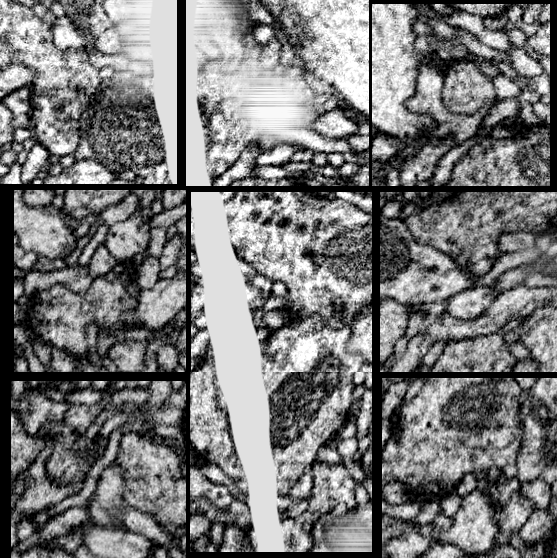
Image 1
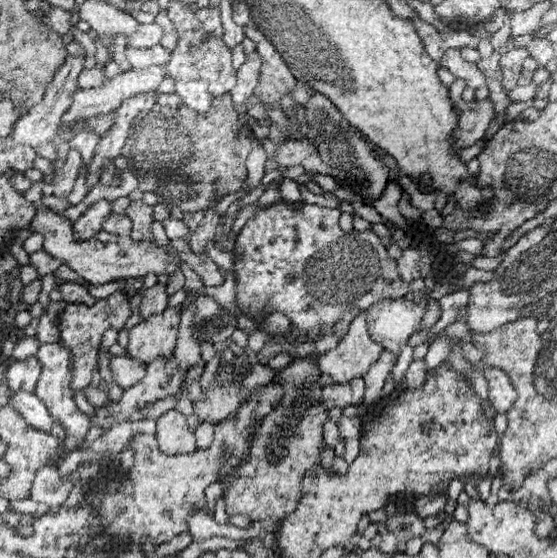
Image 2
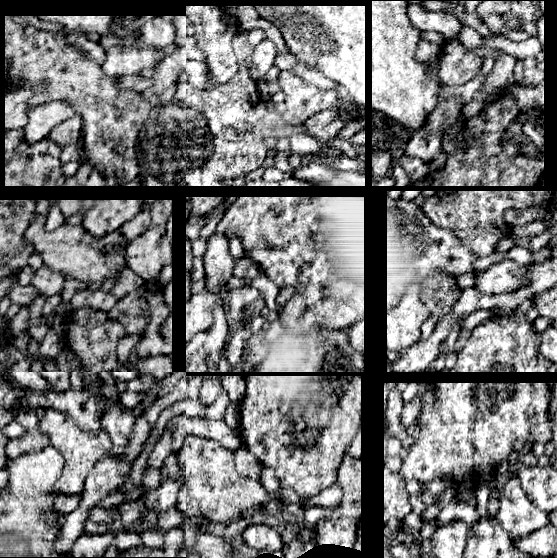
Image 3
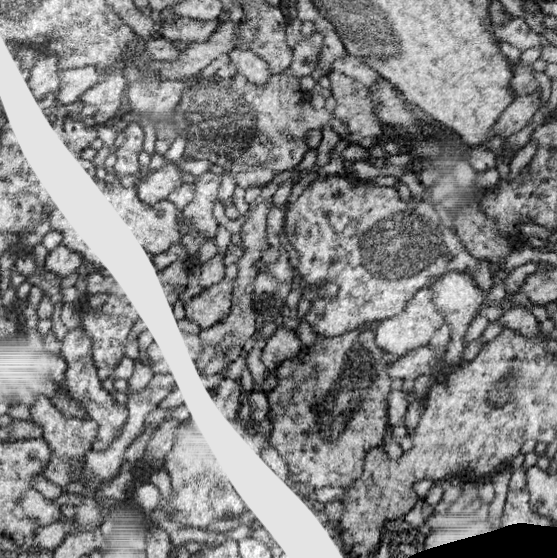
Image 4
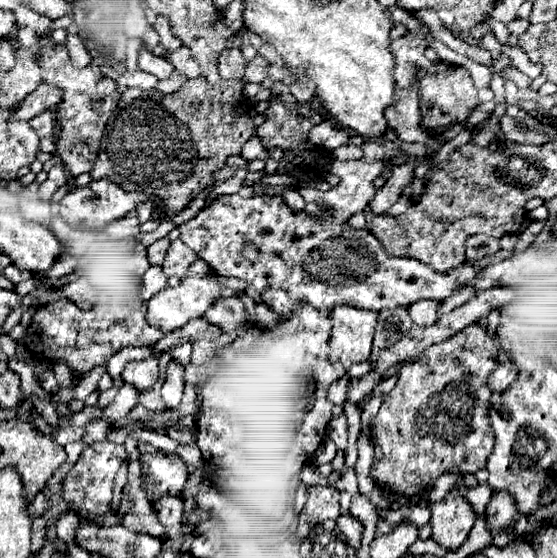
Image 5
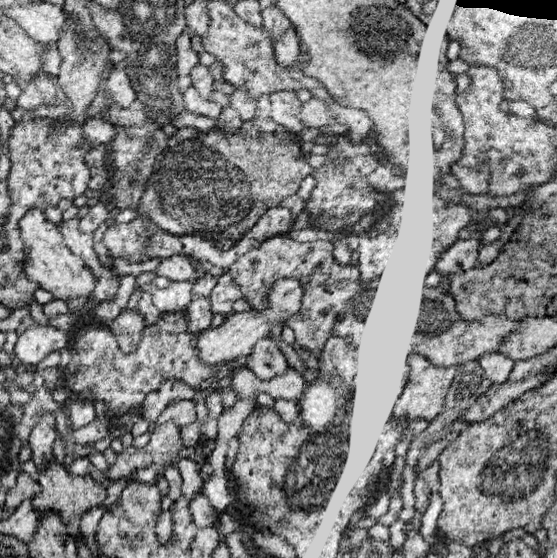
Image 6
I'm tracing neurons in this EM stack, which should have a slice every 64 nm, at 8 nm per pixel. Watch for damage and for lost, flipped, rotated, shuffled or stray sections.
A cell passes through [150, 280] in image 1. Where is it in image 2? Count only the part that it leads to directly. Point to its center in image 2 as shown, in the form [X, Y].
[155, 301]

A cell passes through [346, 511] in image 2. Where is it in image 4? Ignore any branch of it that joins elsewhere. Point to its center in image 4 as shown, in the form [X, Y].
[475, 424]

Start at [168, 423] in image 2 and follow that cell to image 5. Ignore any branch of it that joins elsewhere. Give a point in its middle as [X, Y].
[173, 390]

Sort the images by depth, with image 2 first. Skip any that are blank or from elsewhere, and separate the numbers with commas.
2, 4, 3, 1, 5, 6

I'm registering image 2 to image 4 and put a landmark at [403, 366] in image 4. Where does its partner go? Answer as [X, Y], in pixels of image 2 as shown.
[345, 392]

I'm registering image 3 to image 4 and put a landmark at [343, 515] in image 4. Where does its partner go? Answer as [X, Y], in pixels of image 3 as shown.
[321, 522]

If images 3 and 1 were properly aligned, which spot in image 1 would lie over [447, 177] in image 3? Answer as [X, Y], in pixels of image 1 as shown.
[467, 204]

